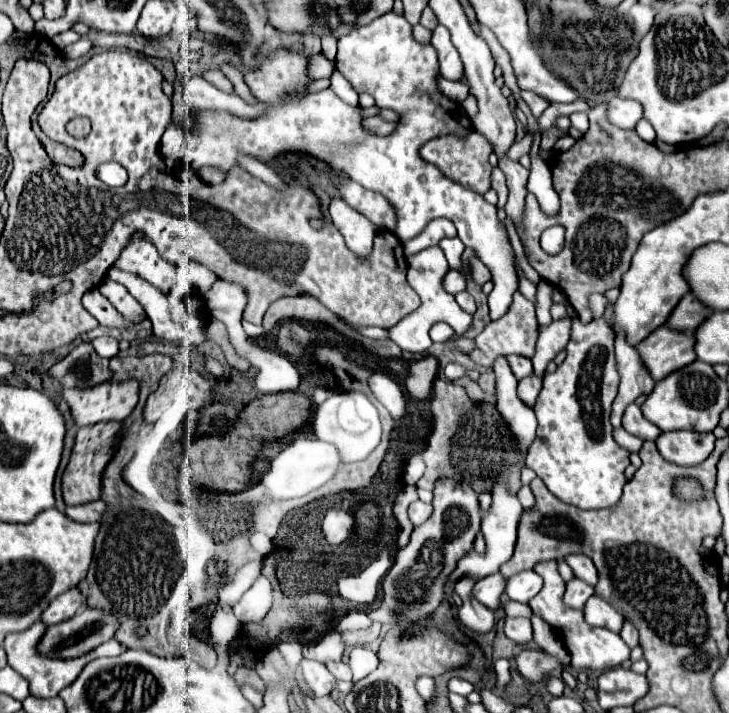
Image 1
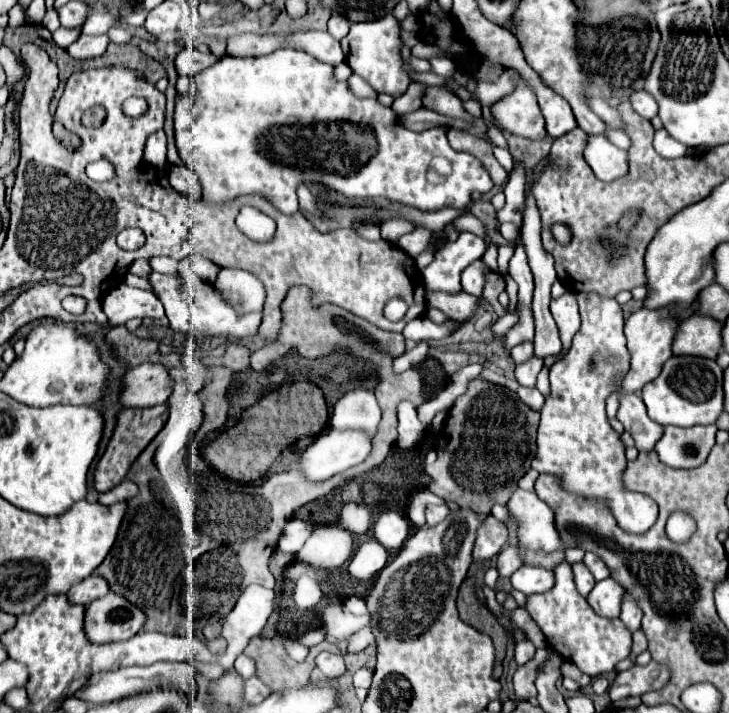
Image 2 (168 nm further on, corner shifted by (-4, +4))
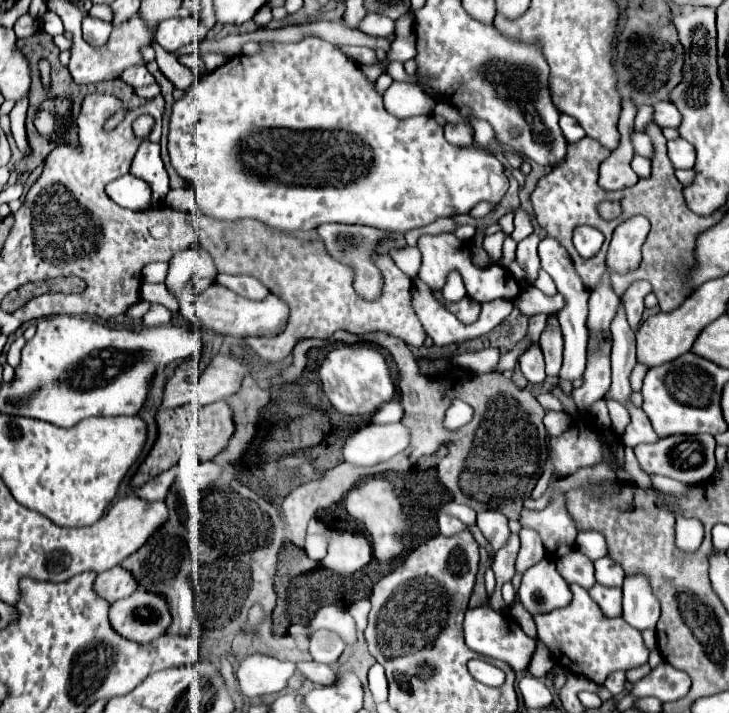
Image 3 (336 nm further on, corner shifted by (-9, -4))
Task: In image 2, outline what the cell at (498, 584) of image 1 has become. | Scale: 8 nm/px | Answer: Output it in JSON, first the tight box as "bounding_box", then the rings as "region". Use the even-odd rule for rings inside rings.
{"bounding_box":[496,547,522,577],"region":[[[504,547],[498,555],[498,561],[496,561],[496,569],[500,573],[500,577],[510,577],[518,567],[522,565],[520,557],[518,557],[518,549],[510,549],[510,547]]]}

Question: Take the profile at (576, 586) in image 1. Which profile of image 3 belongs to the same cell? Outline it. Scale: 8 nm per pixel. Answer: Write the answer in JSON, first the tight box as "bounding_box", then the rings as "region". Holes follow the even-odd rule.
{"bounding_box":[557,551,595,589],"region":[[[571,551],[569,555],[557,559],[557,571],[563,575],[567,583],[577,583],[585,589],[591,589],[595,585],[593,561],[585,557],[581,551]]]}

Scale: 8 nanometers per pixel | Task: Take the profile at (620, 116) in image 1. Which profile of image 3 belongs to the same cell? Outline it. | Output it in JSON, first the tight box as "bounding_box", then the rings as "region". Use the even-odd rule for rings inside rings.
{"bounding_box":[653,101,681,129],"region":[[[661,101],[659,105],[653,105],[653,109],[655,109],[655,123],[663,129],[663,127],[673,127],[673,129],[677,129],[679,125],[681,125],[681,113],[679,113],[679,109],[673,105],[673,103],[669,103],[669,101]]]}

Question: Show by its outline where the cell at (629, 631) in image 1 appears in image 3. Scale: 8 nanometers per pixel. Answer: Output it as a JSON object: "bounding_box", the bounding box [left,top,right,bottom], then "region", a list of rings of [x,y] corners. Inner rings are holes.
{"bounding_box":[623,575,661,631],"region":[[[629,575],[623,583],[623,617],[625,621],[643,631],[655,629],[661,615],[661,605],[651,591],[651,583],[645,575]]]}

